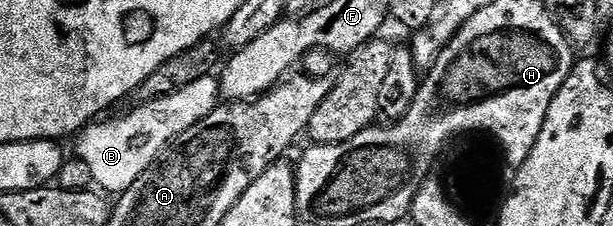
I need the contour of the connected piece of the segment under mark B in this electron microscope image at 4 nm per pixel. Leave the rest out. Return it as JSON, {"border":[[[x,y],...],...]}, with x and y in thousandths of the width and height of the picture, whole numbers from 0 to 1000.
{"border":[[[349,332],[334,341],[272,429],[233,465],[219,465],[214,500],[194,535],[179,535],[175,553],[153,544],[132,575],[126,611],[129,624],[124,690],[137,721],[144,721],[144,743],[150,752],[153,819],[162,841],[175,858],[197,863],[264,690],[272,646],[294,597],[300,597],[307,562],[320,562],[320,544],[326,544],[326,527],[338,518],[347,482],[354,482],[357,460],[357,345]]]}

